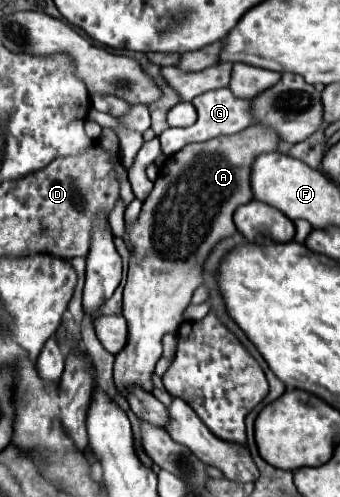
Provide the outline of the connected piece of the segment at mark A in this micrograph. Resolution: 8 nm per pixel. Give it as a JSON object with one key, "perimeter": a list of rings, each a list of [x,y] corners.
{"perimeter":[[[249,126],[233,136],[219,136],[209,142],[189,144],[163,162],[159,178],[155,180],[151,194],[143,202],[139,218],[125,228],[125,240],[133,246],[133,250],[129,256],[127,284],[123,290],[123,316],[127,320],[129,338],[125,348],[115,356],[115,384],[121,392],[129,384],[139,384],[141,388],[151,392],[151,376],[163,350],[161,338],[181,326],[183,312],[189,306],[195,288],[203,282],[201,266],[207,254],[221,238],[235,234],[235,208],[253,200],[249,186],[249,170],[253,160],[263,152],[275,150],[279,150],[279,142],[277,138],[273,138],[273,134],[269,134],[269,130],[261,130],[261,126]]]}

